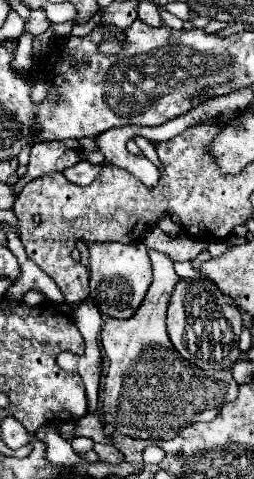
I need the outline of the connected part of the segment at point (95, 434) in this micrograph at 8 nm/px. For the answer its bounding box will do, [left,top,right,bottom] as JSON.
[75,414,107,442]

